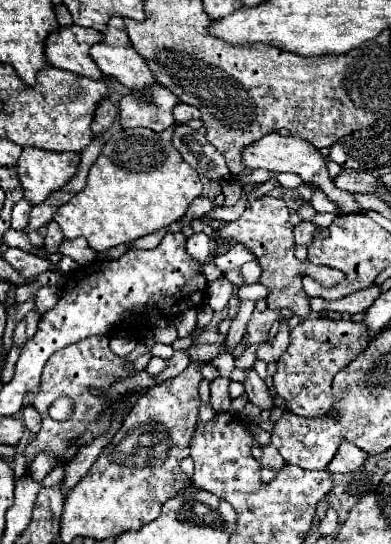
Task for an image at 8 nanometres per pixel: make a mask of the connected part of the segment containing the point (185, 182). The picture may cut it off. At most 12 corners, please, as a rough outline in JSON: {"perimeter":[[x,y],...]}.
{"perimeter":[[148,128],[106,140],[52,220],[104,252],[166,228],[196,170]]}

